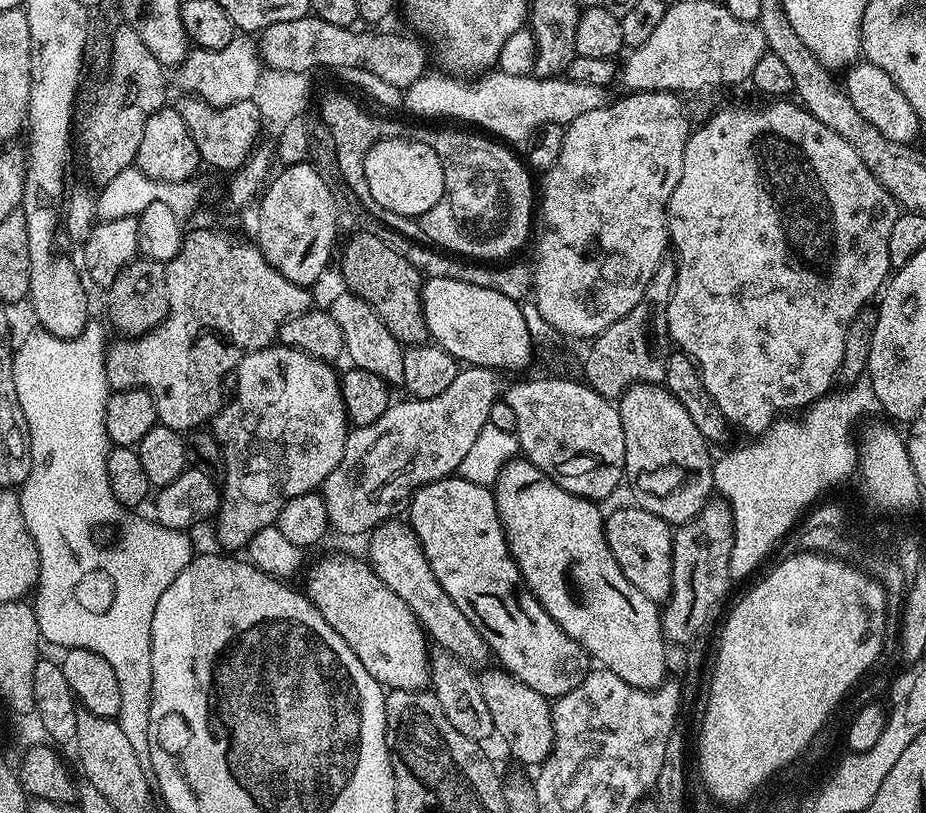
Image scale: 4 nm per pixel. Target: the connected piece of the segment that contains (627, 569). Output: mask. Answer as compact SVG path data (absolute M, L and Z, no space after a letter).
M631 506L608 512L604 522L604 537L626 578L646 598L657 602L667 600L672 593L672 538L673 525L650 514L645 508Z

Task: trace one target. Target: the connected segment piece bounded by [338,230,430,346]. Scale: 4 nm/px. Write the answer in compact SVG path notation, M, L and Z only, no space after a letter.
M371 230L356 232L339 249L338 262L340 258L340 276L344 279L343 287L352 292L378 318L382 318L382 326L394 334L394 338L401 346L415 346L429 343L430 337L426 318L422 310L422 298L420 290L422 287L422 273L415 268L410 261L402 258L398 250L390 250L390 246L378 238L374 238Z

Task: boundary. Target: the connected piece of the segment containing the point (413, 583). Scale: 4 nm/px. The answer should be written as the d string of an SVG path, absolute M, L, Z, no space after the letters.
M400 518L385 520L383 524L372 529L367 540L366 559L378 574L378 578L382 578L382 582L386 582L386 586L390 586L390 590L394 590L394 594L398 594L398 598L402 598L402 602L410 606L420 627L433 641L436 639L440 643L437 645L443 651L454 654L469 666L477 666L476 664L484 664L490 660L490 649L482 634L474 630L470 618L466 618L466 614L462 614L462 610L454 606L450 594L446 594L446 590L442 590L442 586L434 578L430 562L411 523Z

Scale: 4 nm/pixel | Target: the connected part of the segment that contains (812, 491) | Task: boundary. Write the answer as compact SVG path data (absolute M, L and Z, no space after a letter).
M861 378L833 390L827 396L820 397L803 413L801 420L773 419L761 436L755 437L745 448L736 448L728 452L724 460L717 459L712 466L713 489L723 499L727 500L734 514L734 550L730 558L730 574L733 581L740 582L743 576L748 576L768 556L768 551L774 547L788 531L821 499L823 492L831 490L835 484L840 484L848 475L858 468L858 444L852 440L852 431L863 416L871 412L881 411L878 394L874 394L874 386L866 378Z

